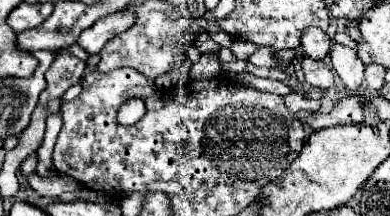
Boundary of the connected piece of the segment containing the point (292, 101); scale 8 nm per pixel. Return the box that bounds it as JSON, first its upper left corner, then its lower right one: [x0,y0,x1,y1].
[284,94,318,114]

